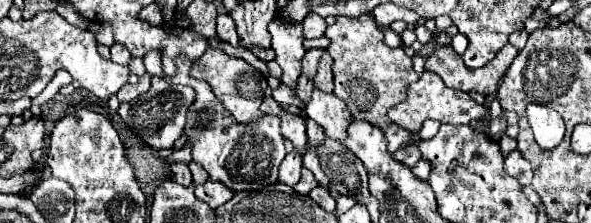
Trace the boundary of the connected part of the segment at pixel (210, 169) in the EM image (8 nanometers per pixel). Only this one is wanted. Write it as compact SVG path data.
M179 57L177 71L173 79L169 77L167 81L191 85L197 91L197 99L187 113L185 125L185 133L189 141L193 141L193 161L199 163L213 181L221 181L233 191L255 191L275 183L279 165L285 157L285 147L279 133L279 119L275 115L263 115L253 123L237 123L229 113L225 113L225 108L221 101L215 99L211 87L205 81L193 79L189 75L191 65L193 61L183 61Z

